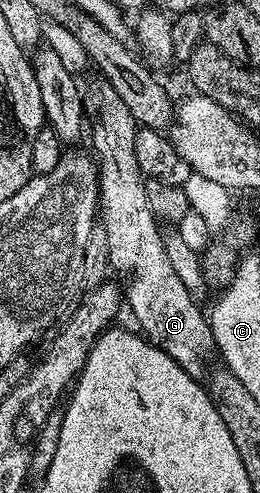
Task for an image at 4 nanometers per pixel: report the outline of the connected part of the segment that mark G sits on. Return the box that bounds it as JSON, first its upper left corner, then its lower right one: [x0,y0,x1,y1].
[82,75,217,378]

